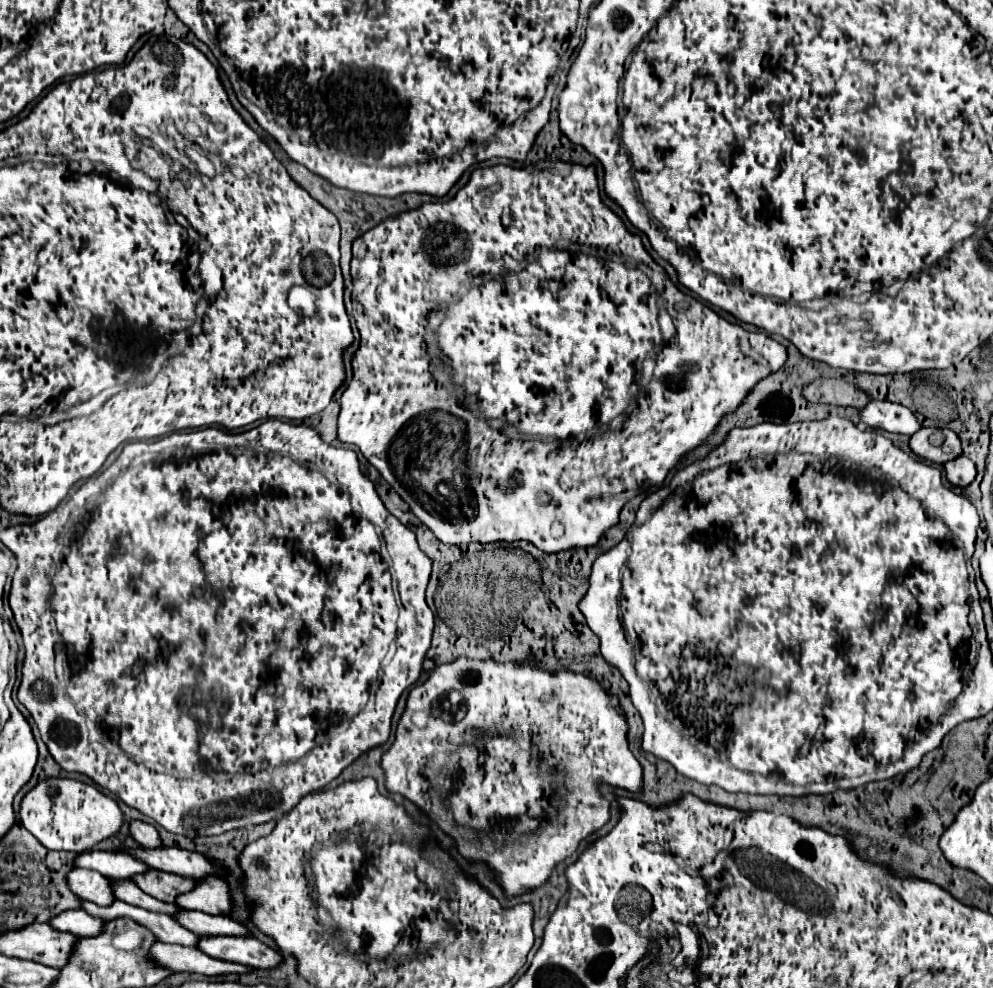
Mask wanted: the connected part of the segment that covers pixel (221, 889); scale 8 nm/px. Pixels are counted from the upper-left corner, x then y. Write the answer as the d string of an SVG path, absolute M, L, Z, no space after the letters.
M200 880L190 896L180 896L176 904L180 904L184 910L200 910L212 916L230 916L234 906L230 886L224 880Z

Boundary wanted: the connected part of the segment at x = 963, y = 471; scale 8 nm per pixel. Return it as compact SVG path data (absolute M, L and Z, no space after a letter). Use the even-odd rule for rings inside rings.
M958 456L956 460L944 464L944 470L946 470L948 482L960 488L966 488L976 478L976 466L966 456Z

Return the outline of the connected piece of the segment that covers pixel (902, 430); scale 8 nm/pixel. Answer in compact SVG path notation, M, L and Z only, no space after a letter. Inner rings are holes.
M872 400L862 410L860 416L862 416L864 424L868 424L872 428L882 428L886 432L912 436L914 432L920 430L920 422L908 408L904 408L900 404L892 404L888 400Z

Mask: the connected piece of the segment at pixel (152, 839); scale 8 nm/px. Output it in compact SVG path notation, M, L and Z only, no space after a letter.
M132 822L130 824L130 832L132 832L132 838L142 846L142 848L160 848L162 846L162 840L158 836L158 830L152 826L152 824L146 824L146 822Z

